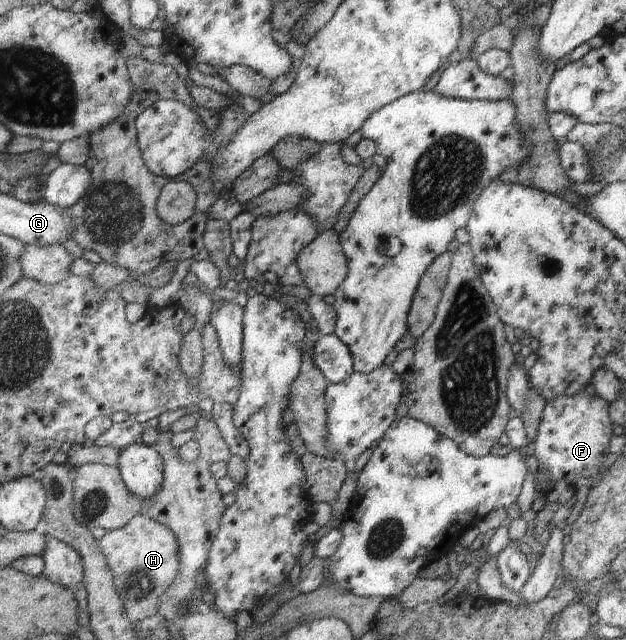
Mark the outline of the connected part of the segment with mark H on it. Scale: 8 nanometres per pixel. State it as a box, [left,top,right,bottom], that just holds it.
[100,514,180,622]

